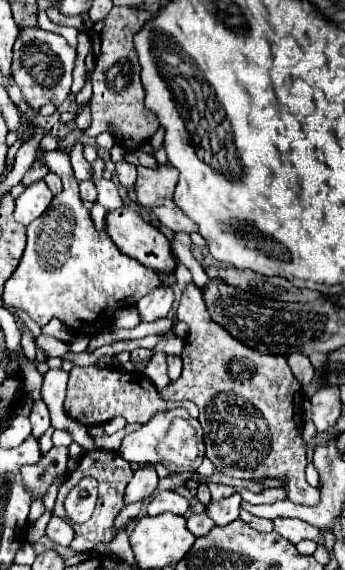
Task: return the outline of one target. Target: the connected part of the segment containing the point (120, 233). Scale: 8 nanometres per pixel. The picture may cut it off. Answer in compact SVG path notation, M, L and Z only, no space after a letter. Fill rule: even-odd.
M123 206L123 208L119 208L119 210L107 212L107 216L105 216L105 226L107 226L109 238L115 242L115 246L117 246L123 254L139 260L143 266L147 266L147 268L151 268L151 270L155 270L155 272L159 270L159 272L171 274L171 272L175 270L175 258L173 258L173 254L171 254L171 248L169 248L167 238L165 238L155 226L151 226L149 222L145 222L145 220L137 214L137 210L135 210L133 206Z

